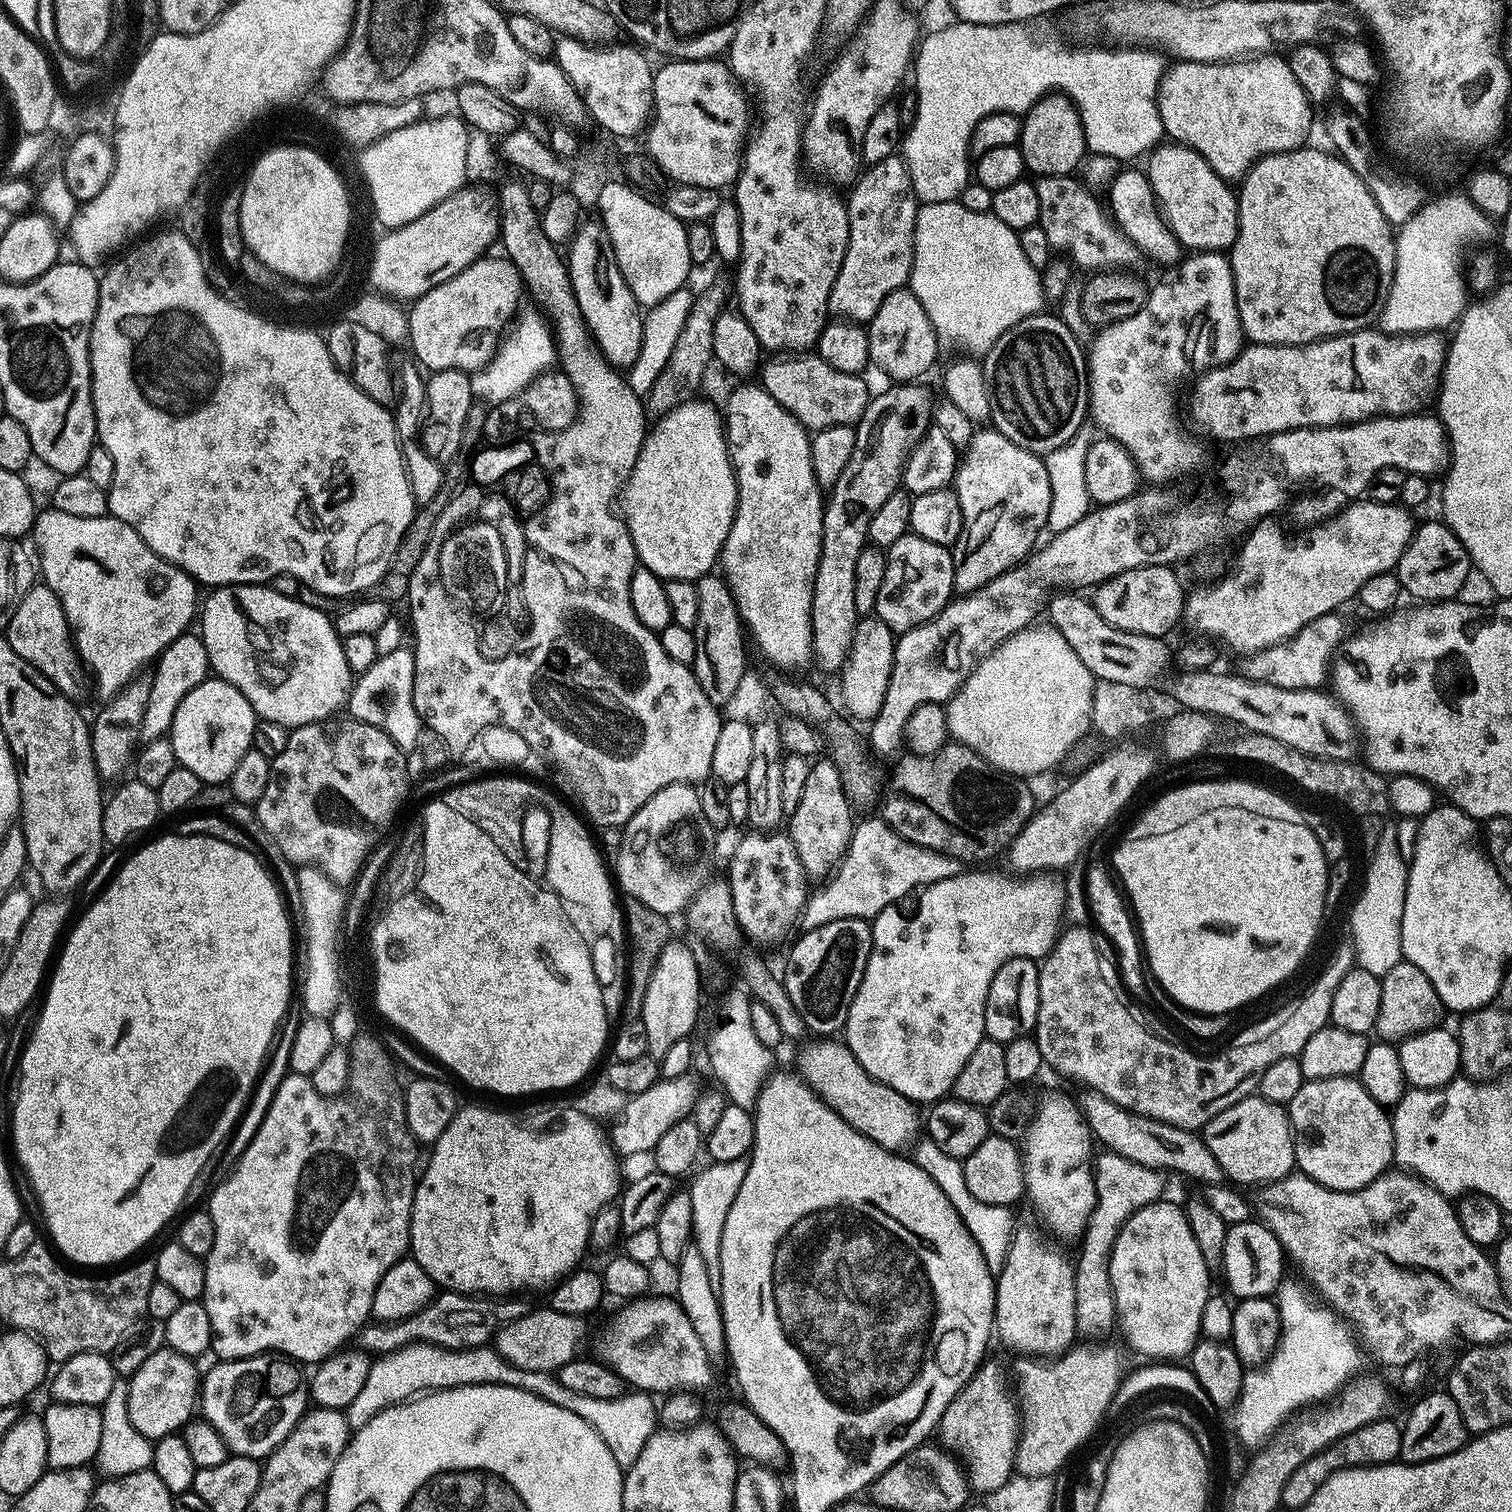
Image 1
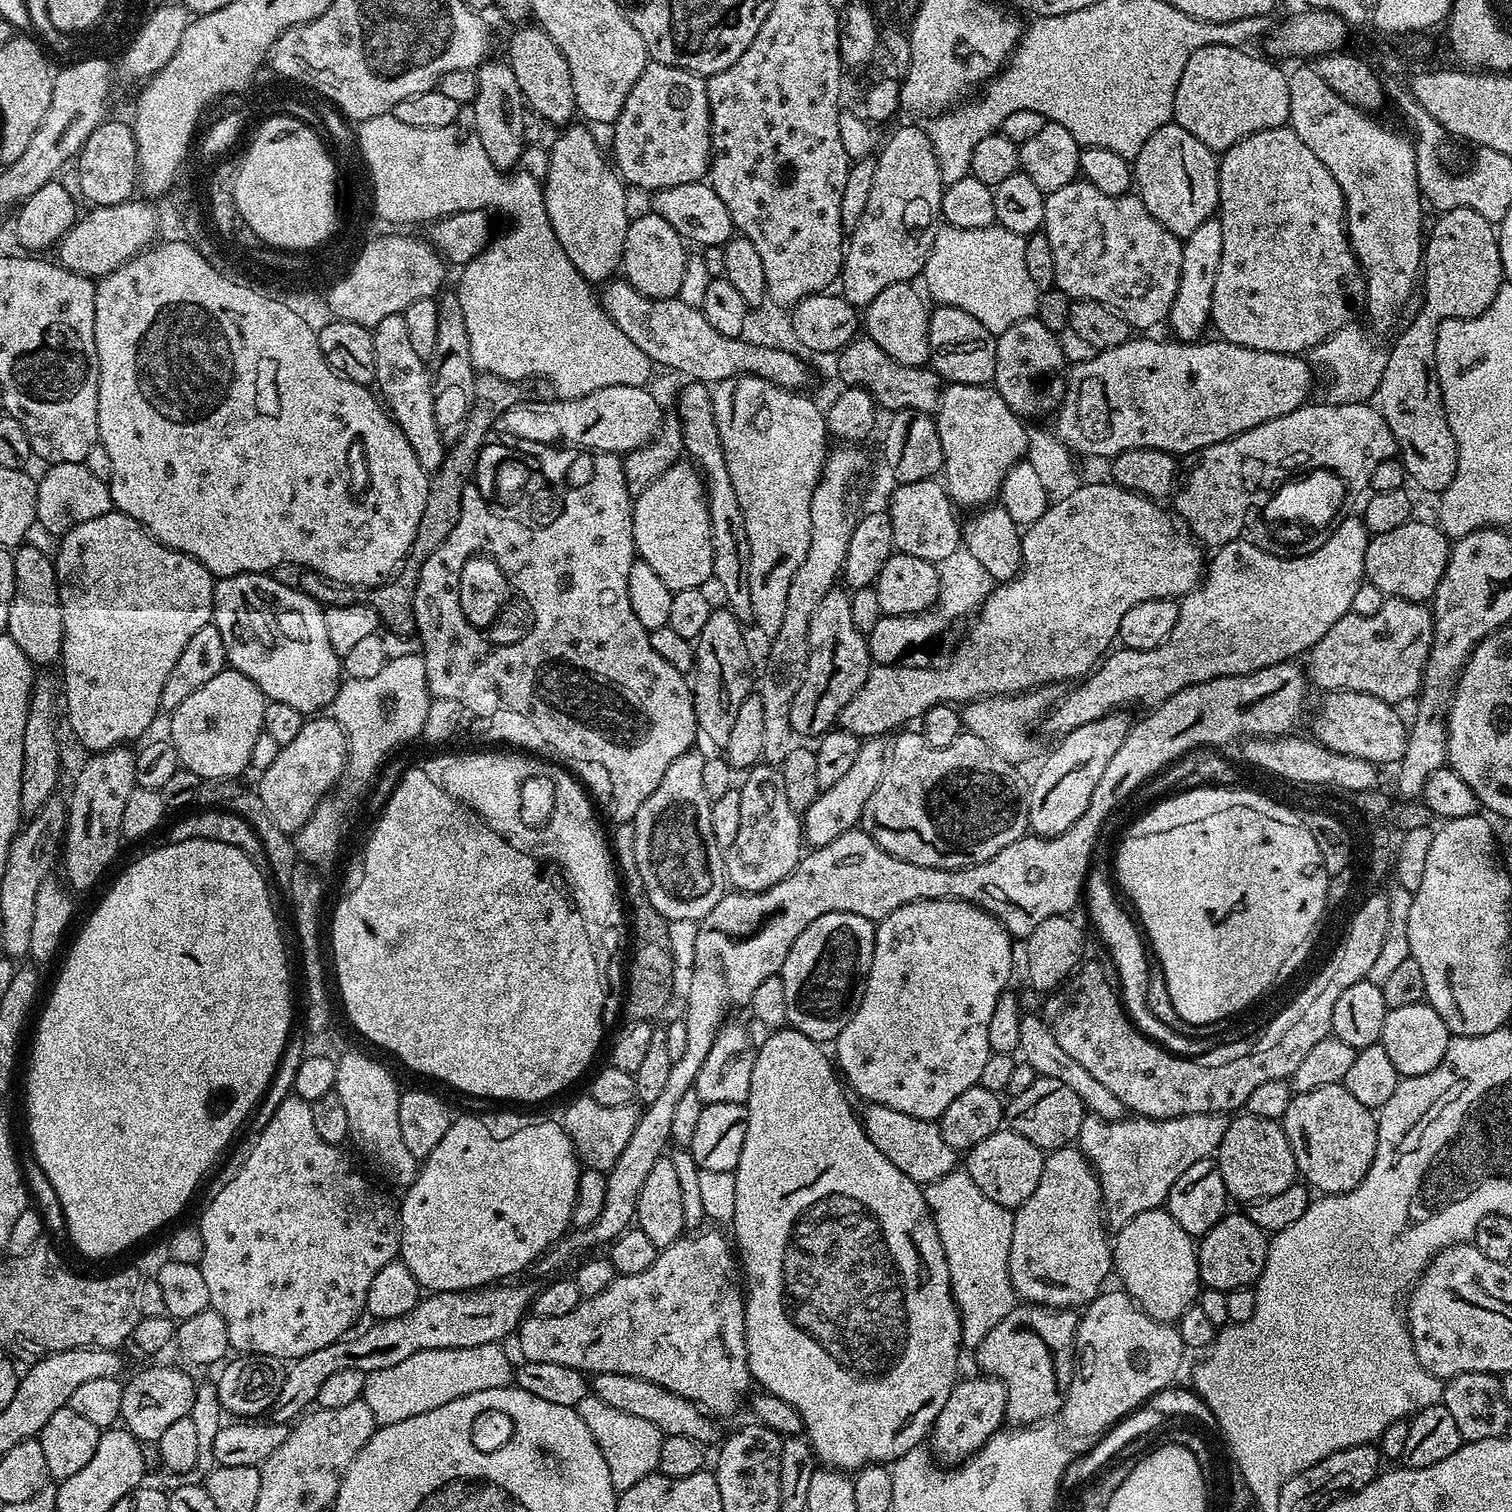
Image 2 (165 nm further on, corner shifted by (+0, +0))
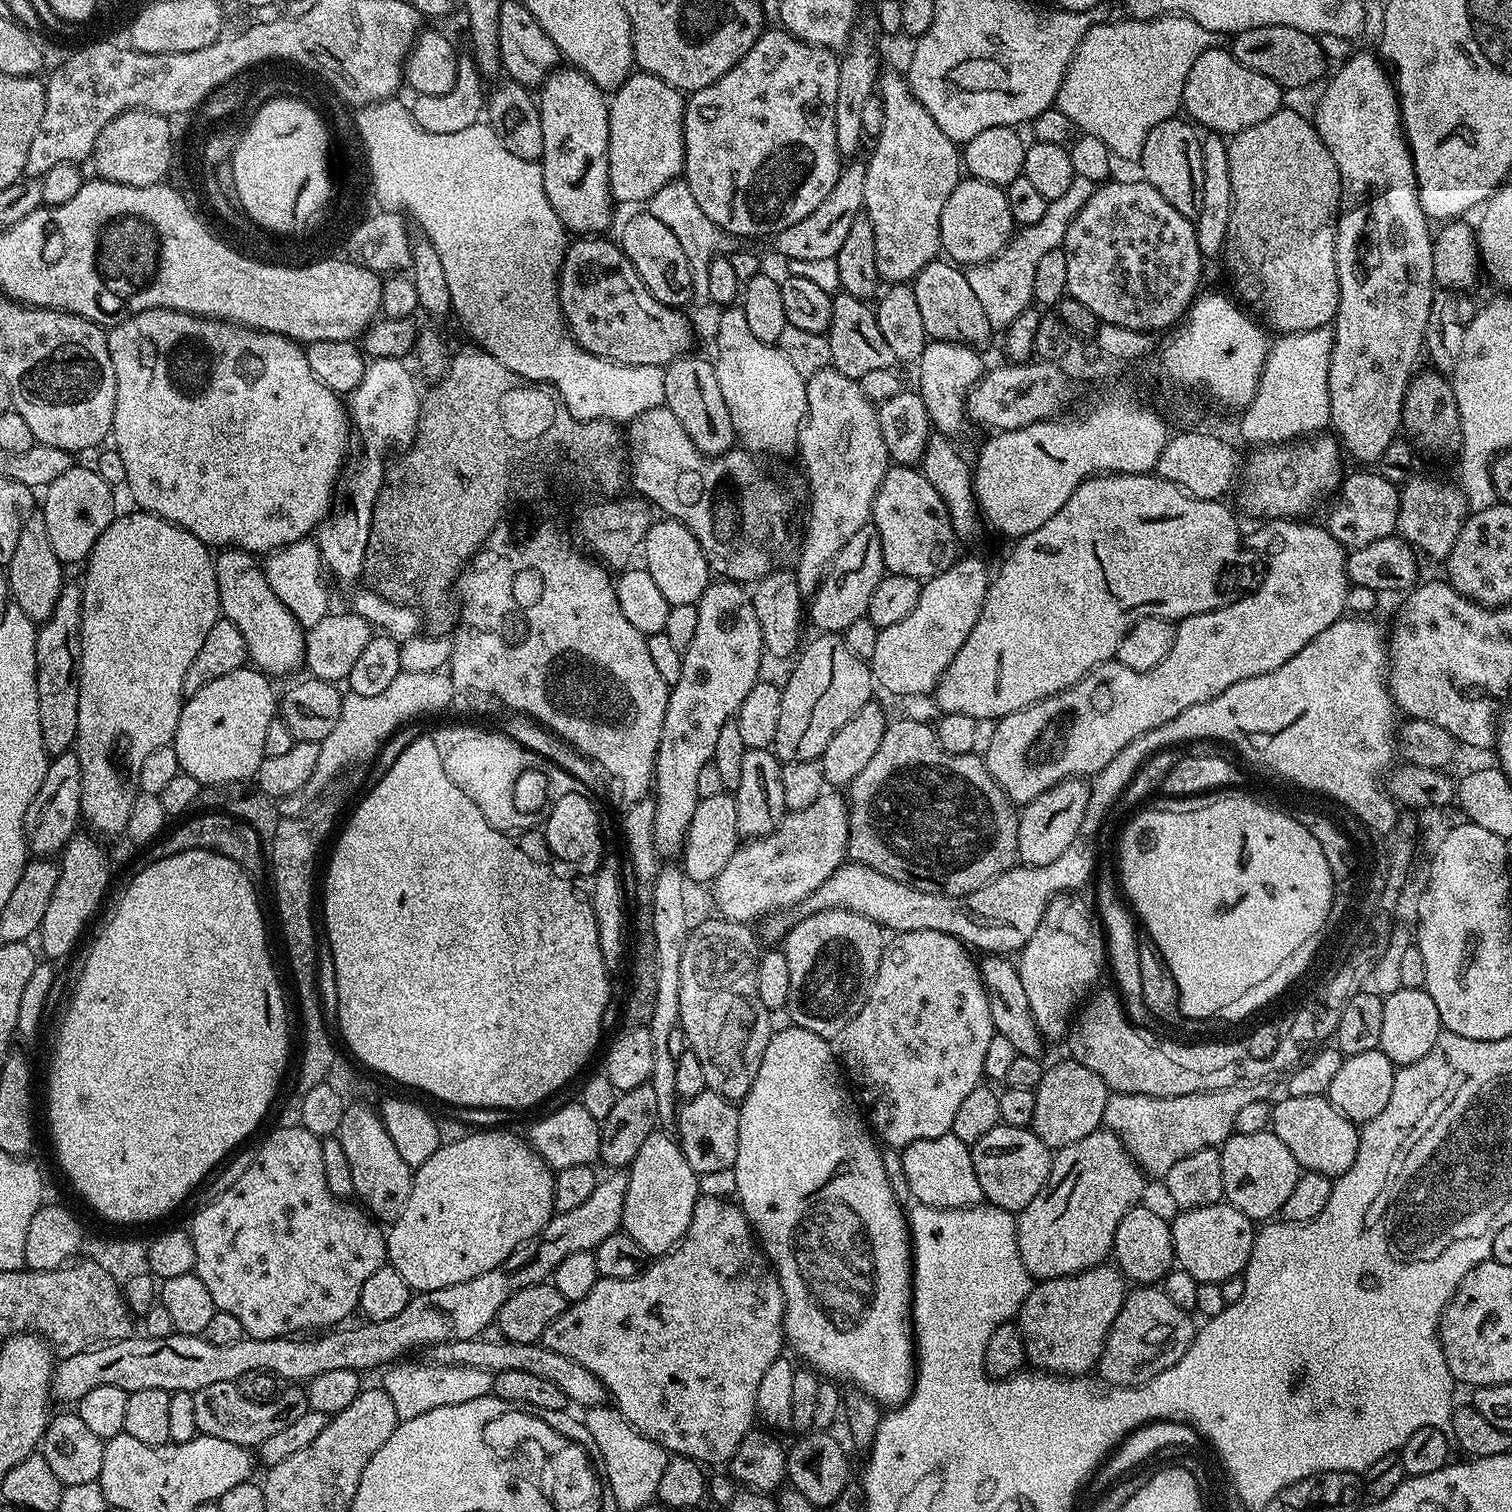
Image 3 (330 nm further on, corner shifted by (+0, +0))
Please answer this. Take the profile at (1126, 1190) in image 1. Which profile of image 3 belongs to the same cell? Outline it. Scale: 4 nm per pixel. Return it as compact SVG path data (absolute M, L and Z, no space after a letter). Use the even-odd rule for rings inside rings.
M1252 1082L1247 1086L1219 1088L1213 1092L1195 1092L1181 1096L1147 1096L1146 1094L1118 1092L1109 1095L1106 1102L1103 1127L1107 1131L1119 1135L1120 1139L1124 1141L1125 1147L1131 1152L1132 1159L1149 1177L1163 1178L1167 1176L1170 1166L1174 1166L1174 1162L1182 1162L1182 1158L1186 1158L1203 1148L1216 1148L1223 1145L1224 1141L1236 1132L1238 1113L1249 1102L1269 1099L1270 1094L1268 1094L1266 1085L1267 1083L1264 1082Z

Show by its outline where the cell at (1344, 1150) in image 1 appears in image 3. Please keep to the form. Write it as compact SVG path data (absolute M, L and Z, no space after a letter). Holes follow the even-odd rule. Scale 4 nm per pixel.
M1285 1095L1283 1099L1272 1104L1270 1128L1278 1139L1286 1142L1286 1150L1294 1154L1301 1169L1321 1172L1333 1178L1348 1172L1358 1154L1360 1133L1357 1125L1344 1117L1329 1102L1327 1095L1310 1098Z

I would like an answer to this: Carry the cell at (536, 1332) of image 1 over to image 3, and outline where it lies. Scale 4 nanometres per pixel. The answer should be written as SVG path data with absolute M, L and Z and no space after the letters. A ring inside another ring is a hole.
M699 1195L696 1197L688 1232L671 1252L653 1259L639 1276L629 1280L597 1280L594 1290L590 1290L586 1298L569 1303L563 1314L554 1322L550 1322L550 1326L544 1331L542 1343L544 1347L578 1362L578 1366L586 1366L586 1370L593 1372L604 1384L611 1403L623 1414L626 1422L630 1422L630 1426L637 1428L646 1438L661 1444L665 1452L689 1456L704 1466L720 1463L723 1465L732 1459L734 1450L738 1450L742 1438L746 1438L746 1434L753 1431L757 1423L755 1398L758 1386L761 1385L770 1364L785 1351L784 1295L780 1279L765 1256L763 1247L758 1246L752 1225L748 1223L739 1203L723 1196Z

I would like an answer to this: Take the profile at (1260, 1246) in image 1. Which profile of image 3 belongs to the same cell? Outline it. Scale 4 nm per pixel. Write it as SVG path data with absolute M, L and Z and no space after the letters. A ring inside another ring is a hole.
M1221 1202L1190 1208L1181 1211L1179 1215L1170 1224L1174 1260L1179 1267L1185 1268L1201 1284L1214 1282L1219 1285L1226 1278L1243 1273L1257 1234L1253 1221L1246 1214L1239 1212L1232 1204Z

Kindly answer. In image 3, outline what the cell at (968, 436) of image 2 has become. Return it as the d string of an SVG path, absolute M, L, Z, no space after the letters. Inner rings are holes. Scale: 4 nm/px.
M932 340L925 344L920 355L920 385L918 391L928 411L931 427L937 433L955 437L955 432L966 424L964 401L966 390L973 388L986 371L986 363L977 349L970 344L958 344L955 340Z

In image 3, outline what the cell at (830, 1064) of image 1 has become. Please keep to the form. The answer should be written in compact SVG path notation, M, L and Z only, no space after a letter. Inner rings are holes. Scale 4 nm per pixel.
M954 1135L926 1138L908 1145L902 1152L902 1166L909 1182L911 1199L928 1208L970 1208L984 1200L978 1174L974 1174L972 1149Z

